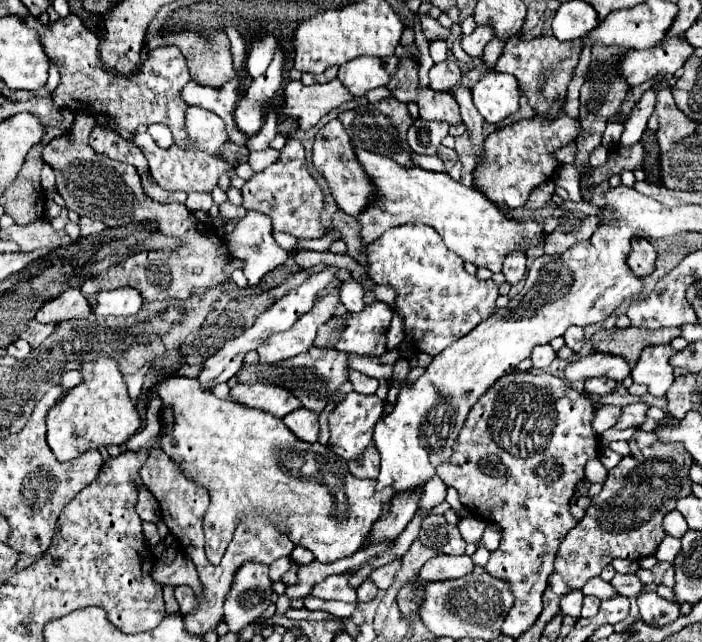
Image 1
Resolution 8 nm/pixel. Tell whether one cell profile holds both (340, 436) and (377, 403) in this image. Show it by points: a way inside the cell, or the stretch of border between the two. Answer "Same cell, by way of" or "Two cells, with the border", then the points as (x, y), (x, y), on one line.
Same cell, by way of (365, 426)

